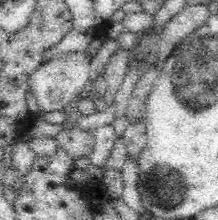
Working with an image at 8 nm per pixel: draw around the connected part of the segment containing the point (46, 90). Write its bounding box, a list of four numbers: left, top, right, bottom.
[29,52,90,112]

